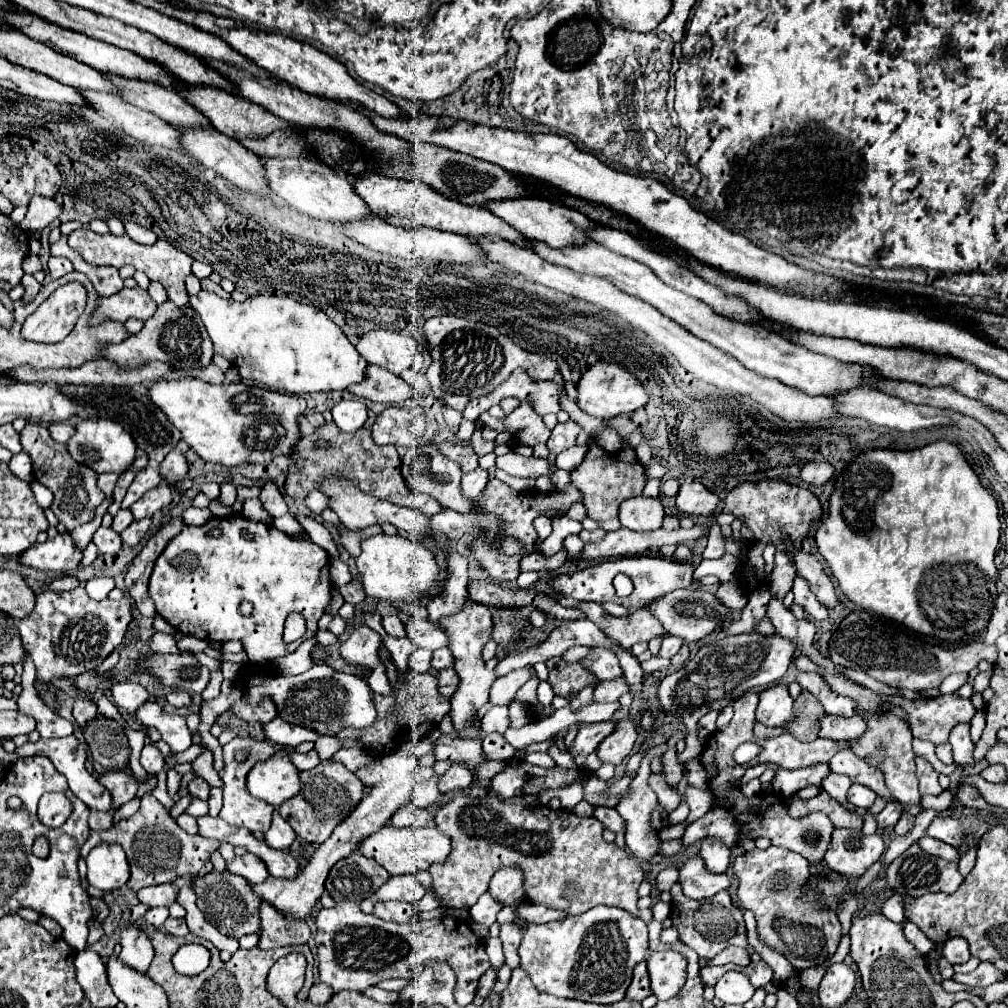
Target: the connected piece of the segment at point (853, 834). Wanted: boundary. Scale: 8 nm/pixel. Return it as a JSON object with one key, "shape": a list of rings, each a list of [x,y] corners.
{"shape":[[[835,829],[825,865],[841,875],[861,877],[885,851],[881,835],[863,835],[861,829]]]}

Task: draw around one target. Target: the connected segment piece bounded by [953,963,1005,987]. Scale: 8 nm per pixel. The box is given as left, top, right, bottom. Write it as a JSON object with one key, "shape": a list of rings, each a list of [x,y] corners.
{"shape":[[[981,963],[973,973],[955,975],[953,979],[963,983],[963,985],[969,985],[969,987],[985,987],[985,985],[991,985],[995,981],[1005,979],[1005,975],[999,969],[995,969],[991,963]]]}

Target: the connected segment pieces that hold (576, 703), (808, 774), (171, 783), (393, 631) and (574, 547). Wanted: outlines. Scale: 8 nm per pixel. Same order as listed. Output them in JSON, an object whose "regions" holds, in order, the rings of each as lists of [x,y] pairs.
{"regions":[[[[586,686],[577,696],[570,702],[572,709],[580,709],[591,705],[593,702],[593,686]]],[[[825,763],[807,767],[807,769],[777,769],[777,775],[773,779],[773,793],[777,797],[789,799],[795,791],[809,787],[809,785],[821,785],[821,779],[829,773],[829,767]]],[[[170,769],[167,772],[167,788],[171,797],[173,797],[173,795],[178,792],[181,786],[182,777],[183,776],[175,769]]],[[[383,617],[383,627],[385,627],[385,631],[389,633],[389,635],[393,635],[393,637],[403,637],[405,635],[405,625],[401,623],[401,619],[399,617]]],[[[569,535],[569,537],[565,539],[563,547],[569,551],[571,561],[573,561],[573,563],[577,563],[577,553],[581,553],[581,549],[583,549],[583,541],[581,541],[577,535]]]]}

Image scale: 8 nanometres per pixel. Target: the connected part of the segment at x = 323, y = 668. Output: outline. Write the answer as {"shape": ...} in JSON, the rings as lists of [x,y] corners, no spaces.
{"shape":[[[313,665],[309,671],[295,677],[263,677],[251,679],[251,687],[245,691],[249,703],[259,703],[263,697],[271,697],[277,705],[279,717],[289,723],[297,723],[325,733],[339,733],[345,727],[367,727],[375,721],[375,707],[371,701],[371,687],[357,675],[339,673],[327,665]]]}

